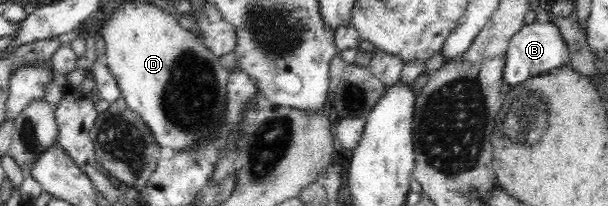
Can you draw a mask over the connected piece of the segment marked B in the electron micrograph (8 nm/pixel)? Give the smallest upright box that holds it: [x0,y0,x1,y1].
[502,20,570,89]

